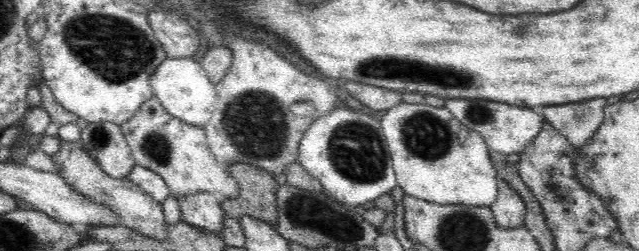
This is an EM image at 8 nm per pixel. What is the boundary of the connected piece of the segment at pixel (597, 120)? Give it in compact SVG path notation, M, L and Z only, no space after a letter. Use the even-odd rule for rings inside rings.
M606 98L583 100L564 105L543 106L546 121L559 130L576 150L592 140L604 121Z

